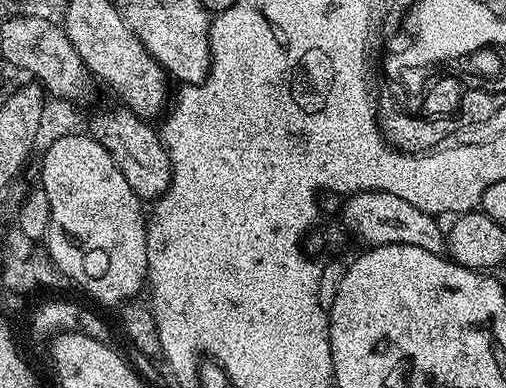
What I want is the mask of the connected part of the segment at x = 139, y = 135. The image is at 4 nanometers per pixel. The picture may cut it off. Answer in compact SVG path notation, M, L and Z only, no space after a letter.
M125 106L102 110L88 120L89 135L98 140L126 177L130 188L144 202L154 202L165 193L172 182L172 162L157 129L145 119L137 117Z

